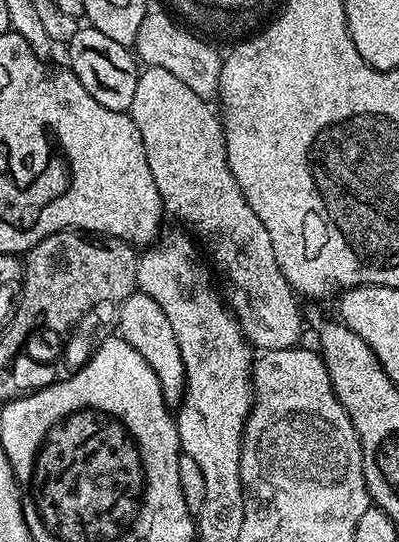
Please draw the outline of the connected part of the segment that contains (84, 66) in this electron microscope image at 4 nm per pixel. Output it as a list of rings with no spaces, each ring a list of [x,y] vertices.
[[[90,25],[80,26],[70,39],[71,44],[67,47],[67,55],[71,58],[69,70],[75,74],[77,81],[81,81],[81,85],[85,85],[89,97],[105,105],[105,109],[130,112],[141,70],[136,56]]]

